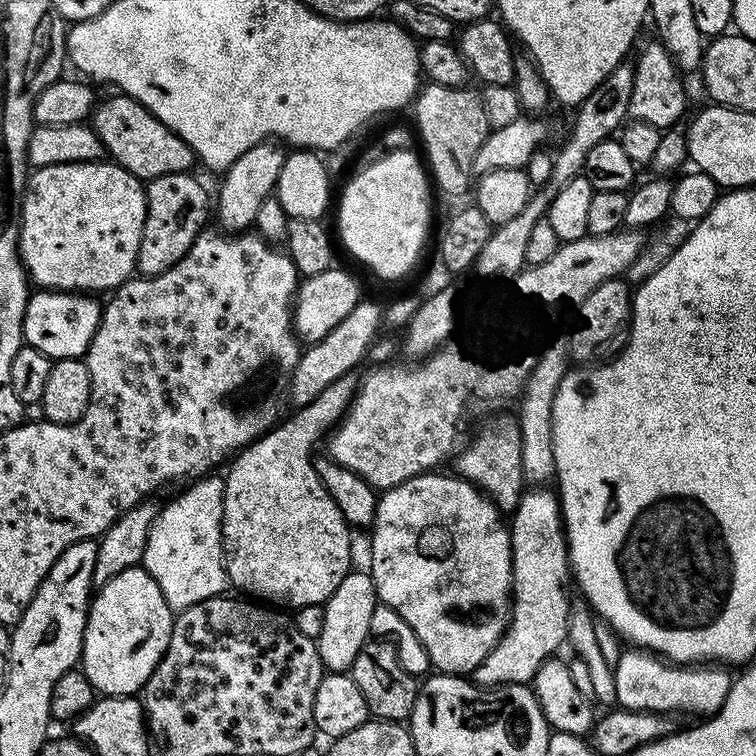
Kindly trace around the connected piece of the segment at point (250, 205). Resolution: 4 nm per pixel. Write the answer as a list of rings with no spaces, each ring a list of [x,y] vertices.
[[[265,142],[250,146],[246,154],[238,158],[222,174],[220,193],[214,196],[214,216],[220,219],[219,227],[228,234],[240,234],[251,229],[258,218],[262,202],[266,202],[276,191],[278,174],[282,174],[282,162],[286,152],[279,143]]]

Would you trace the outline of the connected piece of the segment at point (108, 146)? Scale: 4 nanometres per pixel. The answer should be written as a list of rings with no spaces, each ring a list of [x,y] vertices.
[[[115,94],[109,100],[104,100],[95,105],[90,117],[93,130],[98,134],[105,153],[110,157],[111,163],[125,168],[130,174],[134,174],[142,182],[147,182],[175,172],[192,172],[197,163],[195,154],[146,106],[142,106],[136,100],[132,100],[123,94]]]

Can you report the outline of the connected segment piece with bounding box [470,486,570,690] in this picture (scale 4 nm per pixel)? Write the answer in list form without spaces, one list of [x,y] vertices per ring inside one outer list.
[[[532,486],[521,496],[515,512],[510,516],[510,527],[508,529],[508,537],[510,538],[510,546],[512,547],[512,610],[508,617],[508,629],[502,634],[502,638],[494,646],[494,650],[490,650],[490,654],[486,654],[486,658],[479,666],[470,674],[472,683],[480,685],[481,689],[487,690],[497,688],[500,684],[526,684],[531,685],[535,681],[538,670],[542,665],[557,655],[556,652],[561,647],[565,647],[568,639],[568,618],[570,615],[570,603],[568,604],[568,584],[570,588],[570,565],[568,562],[568,538],[564,534],[564,517],[560,515],[560,497],[551,487],[548,486]]]

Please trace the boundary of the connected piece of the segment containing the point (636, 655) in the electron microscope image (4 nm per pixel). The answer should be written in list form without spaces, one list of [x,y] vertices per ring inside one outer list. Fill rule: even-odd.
[[[628,650],[614,660],[614,686],[616,687],[616,704],[621,708],[638,710],[639,712],[666,712],[681,714],[693,712],[696,718],[711,718],[726,702],[732,689],[733,673],[724,666],[681,666],[673,664],[659,655],[647,650]]]

